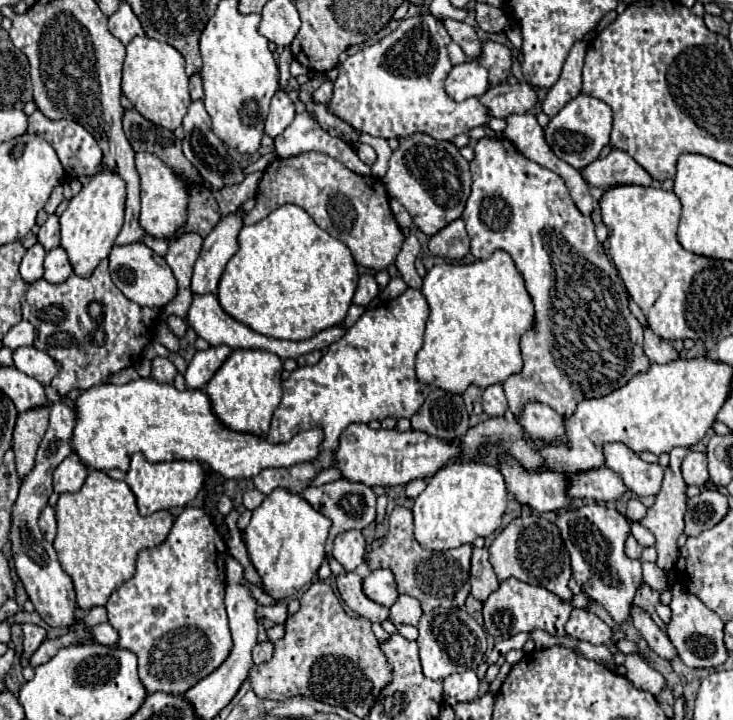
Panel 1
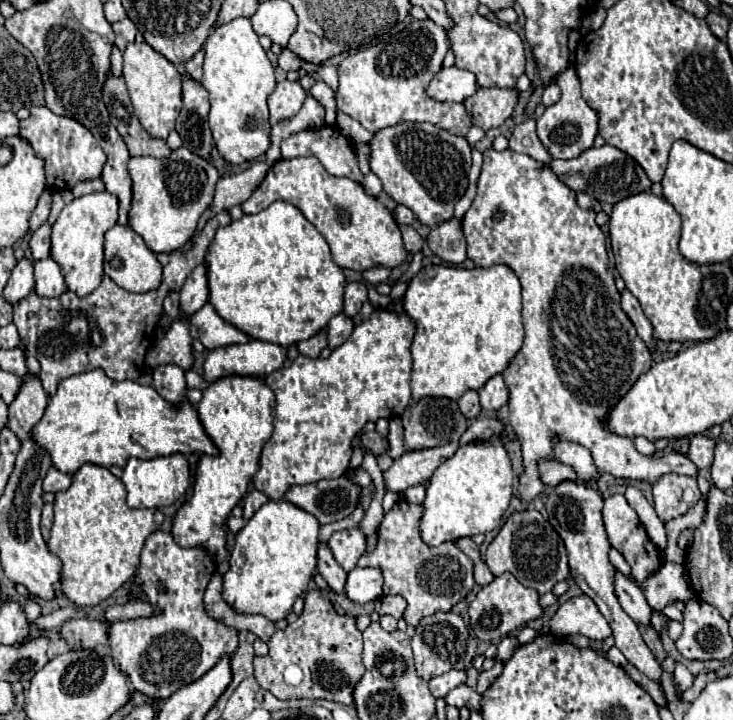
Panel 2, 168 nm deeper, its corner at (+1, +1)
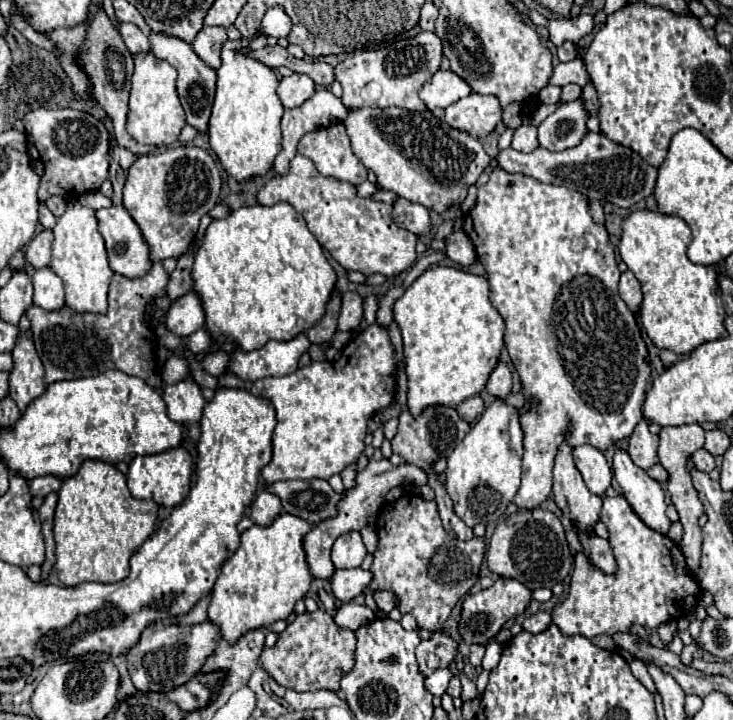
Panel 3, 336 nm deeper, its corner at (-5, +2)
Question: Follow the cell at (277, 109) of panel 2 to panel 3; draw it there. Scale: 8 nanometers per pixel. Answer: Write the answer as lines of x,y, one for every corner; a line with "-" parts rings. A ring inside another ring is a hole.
292,74
288,78
282,78
278,84
278,98
284,108
296,108
304,104
316,90
314,82
306,74

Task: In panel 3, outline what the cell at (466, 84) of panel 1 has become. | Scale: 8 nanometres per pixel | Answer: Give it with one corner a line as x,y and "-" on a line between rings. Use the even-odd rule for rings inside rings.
438,70
420,90
420,100
426,104
428,110
436,110
436,108
448,108
450,104
458,102
460,98
468,96
472,92
472,88
460,78
456,76
452,70

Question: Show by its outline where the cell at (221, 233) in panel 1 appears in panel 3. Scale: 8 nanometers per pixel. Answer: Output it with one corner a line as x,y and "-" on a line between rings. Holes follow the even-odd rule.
188,292
172,302
166,314
166,328
178,338
186,338
192,332
204,328
204,310
196,292

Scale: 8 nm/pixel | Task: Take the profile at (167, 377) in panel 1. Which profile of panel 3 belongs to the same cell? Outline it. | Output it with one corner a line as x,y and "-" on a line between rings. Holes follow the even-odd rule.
182,380
174,386
164,386
162,398
166,402
166,412
170,420
182,426
192,426
200,422
206,400
202,398
200,386
196,382

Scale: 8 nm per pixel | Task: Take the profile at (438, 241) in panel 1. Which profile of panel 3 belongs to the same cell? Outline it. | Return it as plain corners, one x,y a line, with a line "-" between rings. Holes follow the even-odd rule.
454,232
446,238
446,254
460,266
470,266
476,262
474,244
466,236
466,232

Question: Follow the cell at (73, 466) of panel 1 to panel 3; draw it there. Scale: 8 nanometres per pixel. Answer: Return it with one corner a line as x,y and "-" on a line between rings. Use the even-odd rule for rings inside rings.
38,476
38,478
30,480
30,494
44,498
50,492
58,492
60,484
62,484
62,480
56,476

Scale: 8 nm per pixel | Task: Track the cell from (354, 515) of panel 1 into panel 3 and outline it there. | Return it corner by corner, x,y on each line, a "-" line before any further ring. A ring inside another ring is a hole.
282,480
266,484
266,490
276,494
282,510
316,524
336,516
336,504
342,494
336,494
326,480

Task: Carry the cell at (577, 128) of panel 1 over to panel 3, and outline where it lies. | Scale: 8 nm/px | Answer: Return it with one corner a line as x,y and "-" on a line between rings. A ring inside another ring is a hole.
582,100
566,102
538,126
538,144
546,150
566,150
578,146
588,132
586,120
588,112
584,110

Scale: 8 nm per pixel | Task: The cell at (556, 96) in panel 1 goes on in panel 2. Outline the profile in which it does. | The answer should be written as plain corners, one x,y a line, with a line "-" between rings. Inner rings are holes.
556,83
544,87
544,93
542,93
542,103
548,107
548,105
554,105
556,101
560,99
560,87

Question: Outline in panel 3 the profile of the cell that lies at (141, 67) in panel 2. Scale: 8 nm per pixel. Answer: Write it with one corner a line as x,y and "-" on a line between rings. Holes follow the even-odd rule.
152,52
134,54
134,74
132,74
132,90
128,98
128,122
126,122
128,134
140,144
164,148
178,142
184,124
186,124
184,108
176,94
176,70
164,60
158,60

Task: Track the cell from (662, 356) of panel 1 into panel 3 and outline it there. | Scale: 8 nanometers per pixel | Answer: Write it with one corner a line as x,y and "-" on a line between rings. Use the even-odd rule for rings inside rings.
630,270
622,272
618,290
620,290
620,298
628,304
628,308
632,312
638,312
638,306
642,302
642,292
640,292
640,282
636,280
636,276

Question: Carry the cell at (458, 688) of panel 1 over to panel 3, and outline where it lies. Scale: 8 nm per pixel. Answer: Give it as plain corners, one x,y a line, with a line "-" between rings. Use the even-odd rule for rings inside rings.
438,668
434,670
426,680
424,680
424,688
432,694
432,696
442,696
448,688
448,682
452,678
452,672
448,668

